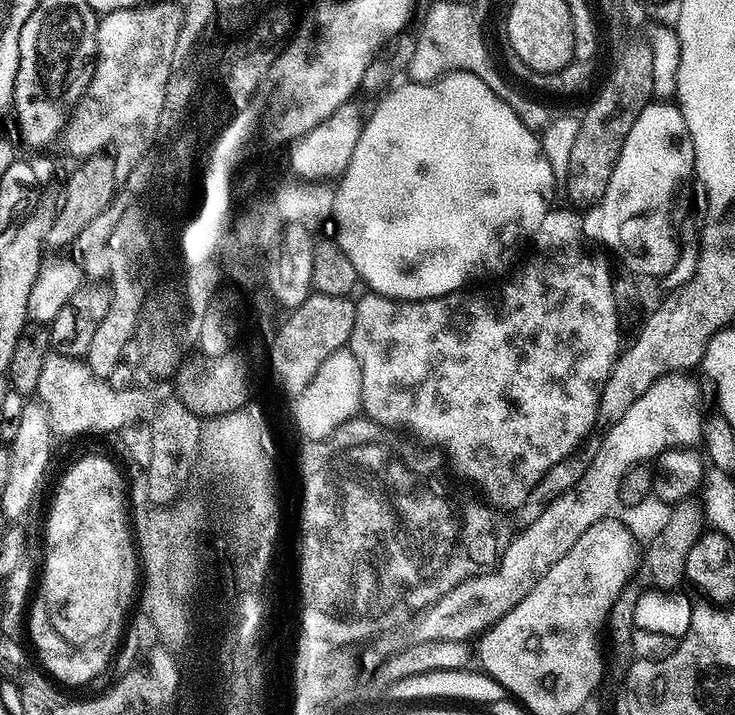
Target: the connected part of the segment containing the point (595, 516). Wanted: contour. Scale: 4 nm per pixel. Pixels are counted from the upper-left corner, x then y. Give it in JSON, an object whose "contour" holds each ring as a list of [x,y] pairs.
{"contour":[[[675,373],[659,378],[634,401],[620,420],[611,423],[609,431],[599,441],[596,456],[587,461],[587,468],[575,487],[561,491],[560,497],[505,552],[503,550],[495,567],[481,571],[479,575],[472,576],[460,585],[454,586],[449,593],[439,597],[427,609],[426,628],[435,639],[468,642],[471,641],[471,636],[476,638],[482,634],[482,626],[491,628],[492,625],[497,624],[511,608],[518,606],[518,602],[522,602],[522,598],[526,598],[529,590],[570,551],[578,542],[578,538],[582,538],[582,534],[590,530],[590,526],[594,526],[594,522],[605,519],[611,513],[608,511],[615,506],[616,499],[620,496],[620,487],[622,489],[625,487],[630,470],[641,467],[644,465],[642,463],[650,459],[653,461],[666,449],[697,447],[703,441],[706,417],[703,416],[702,392],[697,382],[688,377],[692,376]]]}

